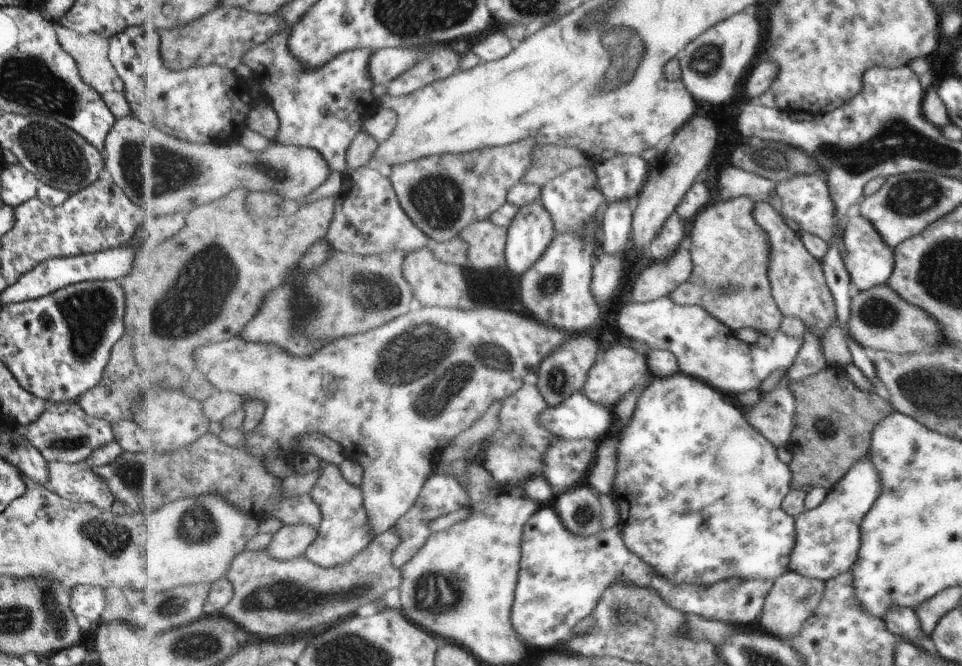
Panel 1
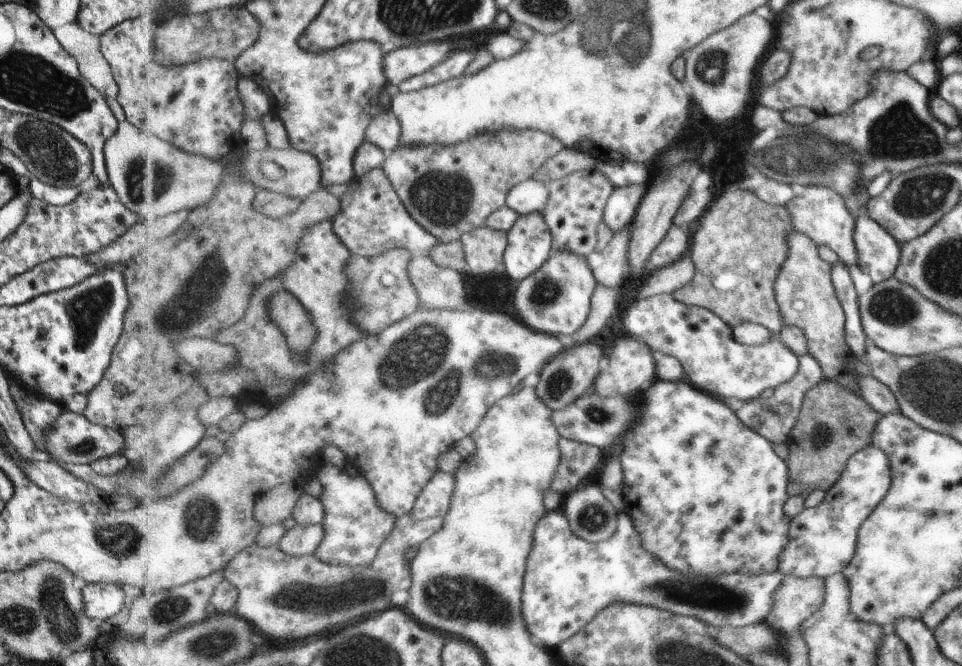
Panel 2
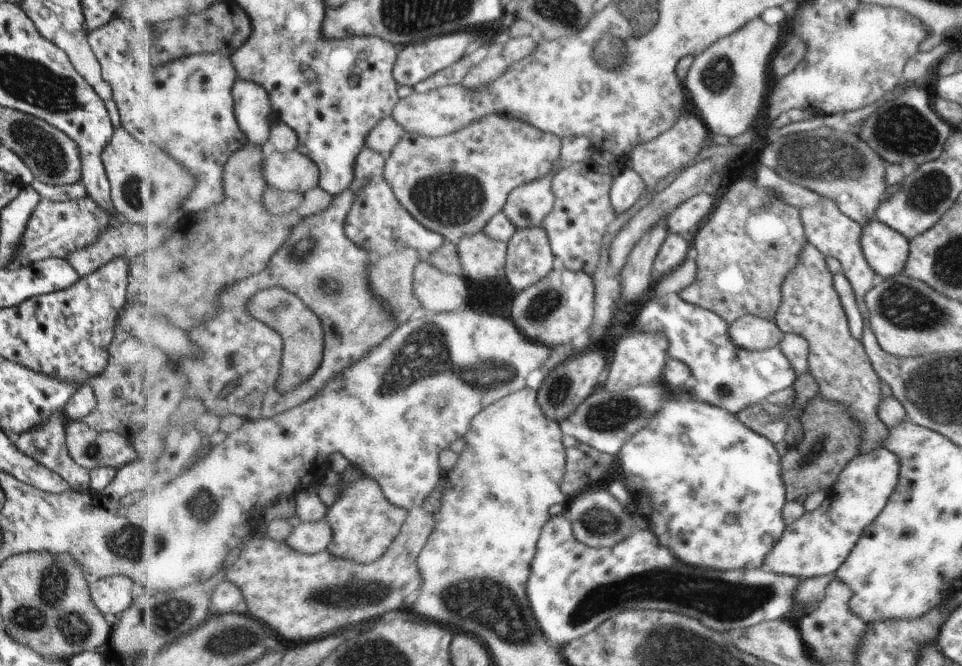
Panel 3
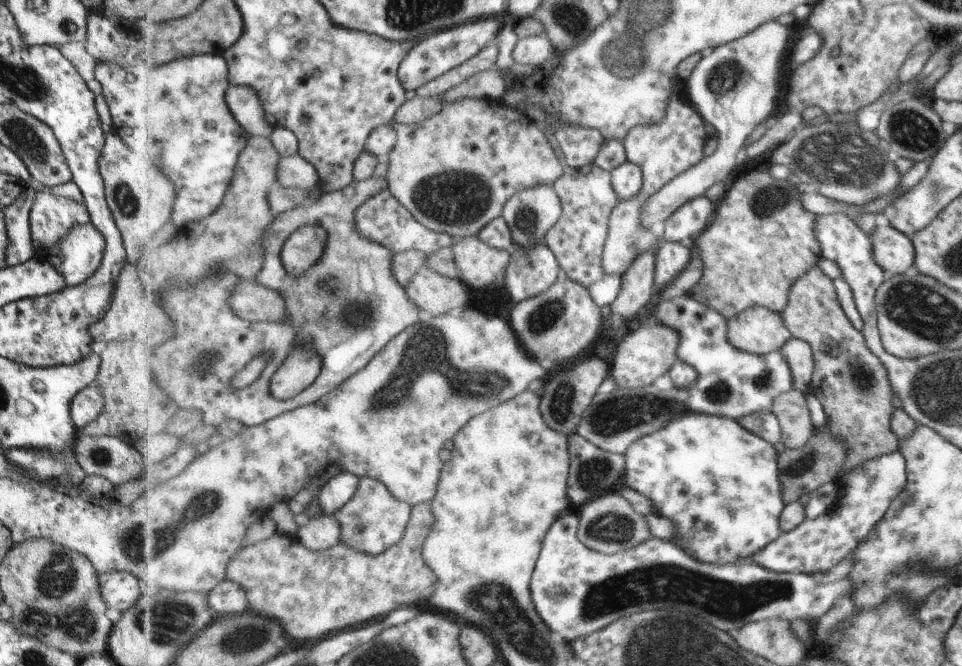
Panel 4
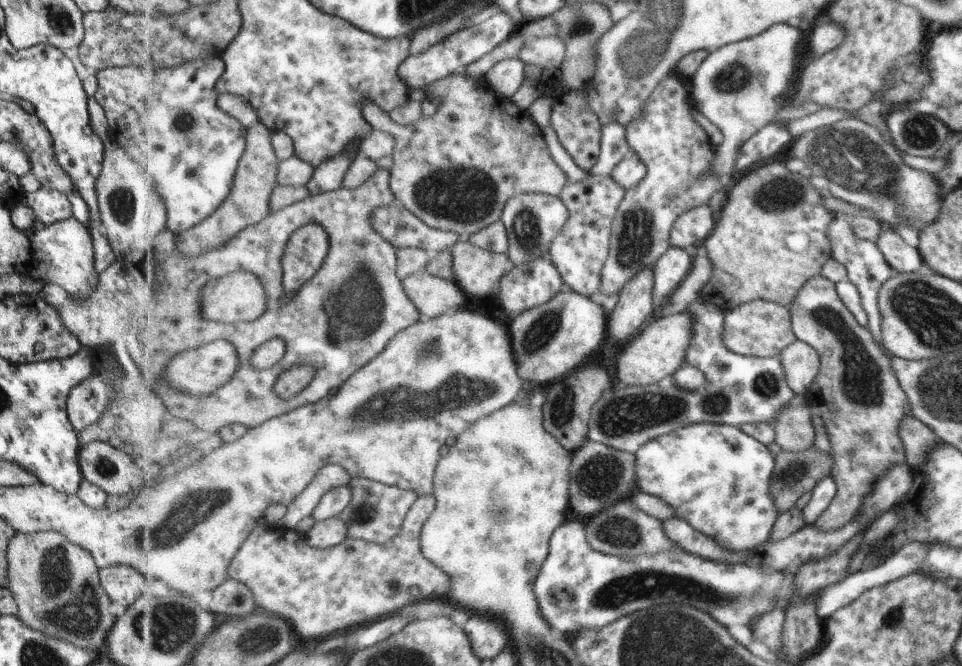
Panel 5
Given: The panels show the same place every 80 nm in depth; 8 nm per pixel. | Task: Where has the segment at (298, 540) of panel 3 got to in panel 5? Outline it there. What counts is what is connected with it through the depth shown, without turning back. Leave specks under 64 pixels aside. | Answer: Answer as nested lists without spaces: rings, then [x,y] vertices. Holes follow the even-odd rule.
[[[340,517],[315,521],[305,533],[306,541],[318,549],[330,549],[339,546],[348,536],[348,526]]]

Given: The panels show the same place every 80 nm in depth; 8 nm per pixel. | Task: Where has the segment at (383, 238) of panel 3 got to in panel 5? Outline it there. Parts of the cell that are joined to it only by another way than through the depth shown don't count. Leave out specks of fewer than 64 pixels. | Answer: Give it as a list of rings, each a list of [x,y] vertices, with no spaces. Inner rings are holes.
[[[399,201],[391,203],[388,207],[376,208],[371,219],[376,231],[388,239],[395,248],[415,247],[428,252],[431,259],[443,251],[451,250],[461,240],[457,233],[429,226]]]

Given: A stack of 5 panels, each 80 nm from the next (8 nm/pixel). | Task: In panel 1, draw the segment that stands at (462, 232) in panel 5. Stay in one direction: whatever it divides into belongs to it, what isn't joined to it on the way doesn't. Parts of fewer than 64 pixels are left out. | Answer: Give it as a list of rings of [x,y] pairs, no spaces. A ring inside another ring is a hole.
[[[525,139],[465,155],[433,155],[391,168],[391,182],[411,220],[437,243],[454,239],[473,223],[487,220],[507,201],[510,188],[523,178],[531,152],[541,145]]]

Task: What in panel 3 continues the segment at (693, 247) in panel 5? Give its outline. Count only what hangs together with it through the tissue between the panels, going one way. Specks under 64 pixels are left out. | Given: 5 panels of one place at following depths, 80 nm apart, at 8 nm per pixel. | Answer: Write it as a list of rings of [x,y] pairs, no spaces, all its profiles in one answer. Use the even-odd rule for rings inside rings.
[[[703,192],[680,204],[667,218],[670,234],[683,235],[691,244],[699,228],[707,222],[715,208],[713,194]]]

